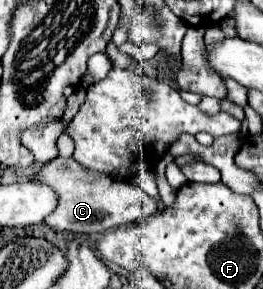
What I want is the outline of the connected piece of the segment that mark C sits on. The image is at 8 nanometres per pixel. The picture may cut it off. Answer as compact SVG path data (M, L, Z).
M55 158L43 168L35 170L29 180L41 180L49 184L57 192L57 208L45 218L45 224L57 228L61 232L75 232L75 234L97 234L121 224L131 224L149 218L157 212L157 202L133 182L119 182L109 176L97 176L85 172L73 158Z

